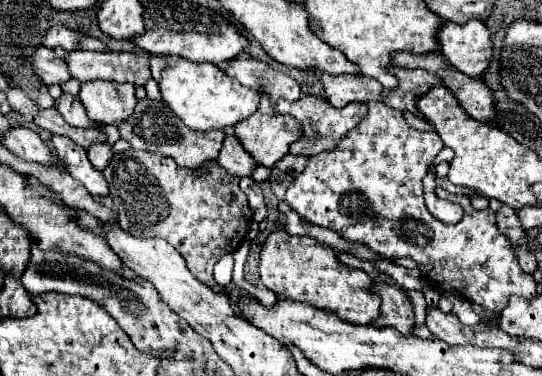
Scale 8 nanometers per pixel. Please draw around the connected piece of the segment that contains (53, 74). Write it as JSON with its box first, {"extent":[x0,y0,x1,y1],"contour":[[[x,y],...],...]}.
{"extent":[26,47,70,85],"contour":[[[36,47],[34,53],[26,61],[34,67],[34,73],[46,85],[62,83],[62,81],[68,81],[70,79],[70,73],[66,69],[66,63],[60,57],[56,57],[52,53],[52,49],[48,49],[48,47]]]}

